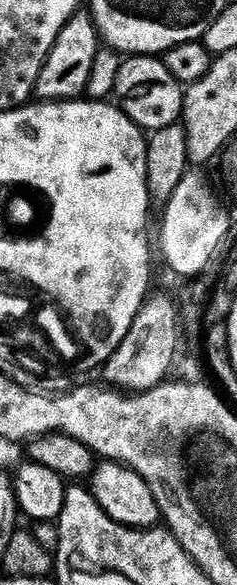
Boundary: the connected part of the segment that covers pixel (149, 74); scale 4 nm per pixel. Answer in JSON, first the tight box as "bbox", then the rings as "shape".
{"bbox":[113,56,184,134],"shape":[[[131,56],[123,59],[120,74],[116,74],[113,99],[137,128],[153,134],[181,121],[184,88],[169,72],[162,58]]]}

